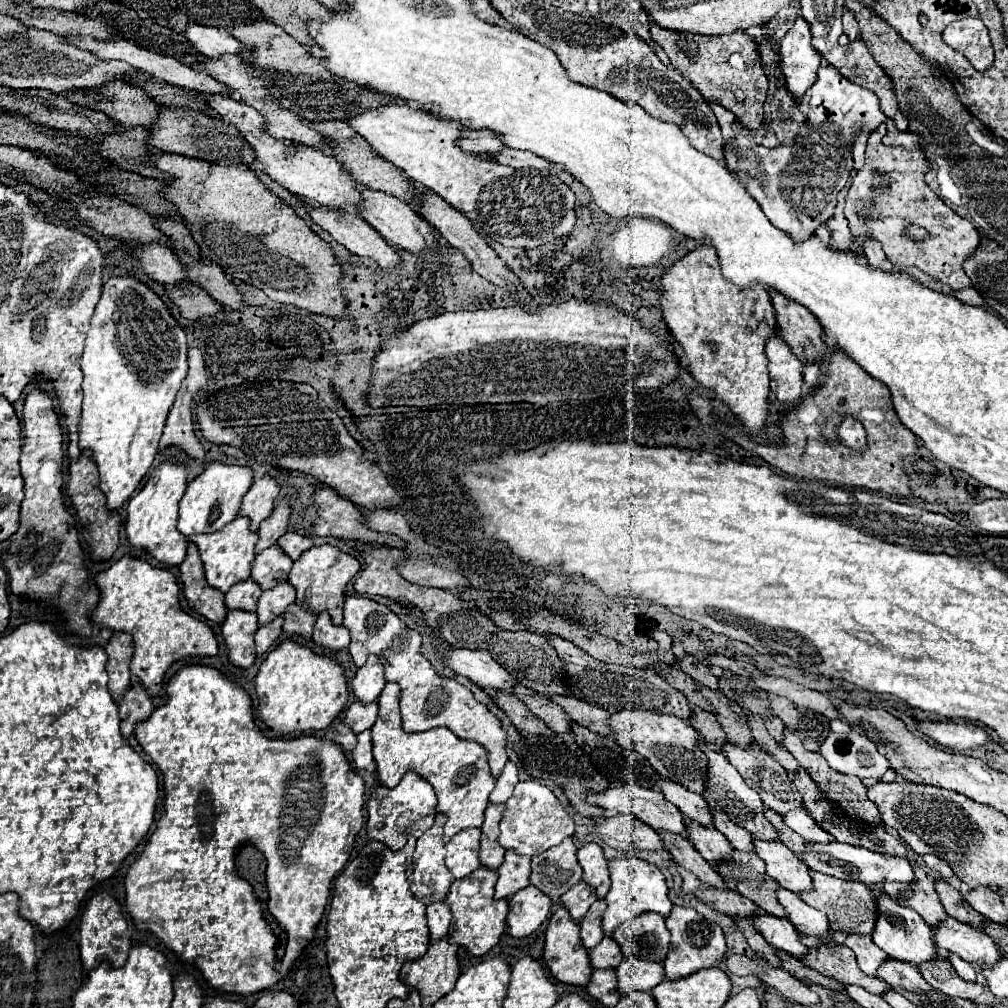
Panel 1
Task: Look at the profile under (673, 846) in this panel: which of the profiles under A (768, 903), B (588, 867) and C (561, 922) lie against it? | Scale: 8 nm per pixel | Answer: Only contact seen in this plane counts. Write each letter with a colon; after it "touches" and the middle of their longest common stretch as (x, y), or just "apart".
A: touches (721, 876)
B: apart
C: apart

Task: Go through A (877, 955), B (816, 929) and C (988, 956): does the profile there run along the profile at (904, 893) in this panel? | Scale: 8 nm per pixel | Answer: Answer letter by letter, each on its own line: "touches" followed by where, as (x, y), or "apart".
A: apart
B: apart
C: touches (940, 922)

